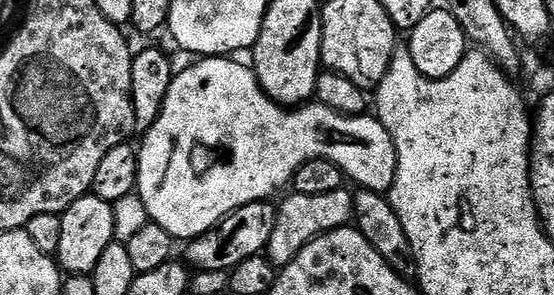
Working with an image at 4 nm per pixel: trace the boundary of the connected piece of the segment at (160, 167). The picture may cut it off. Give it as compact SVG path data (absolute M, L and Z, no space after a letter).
M207 56L202 60L192 61L195 62L192 66L185 67L180 74L178 71L172 77L171 87L165 96L165 104L161 108L161 112L157 116L155 123L142 135L143 147L140 145L137 150L139 155L139 184L137 195L144 202L144 206L147 209L147 217L150 221L156 222L161 228L165 228L165 232L169 232L172 238L176 240L196 238L205 232L209 232L209 228L213 228L222 218L229 216L243 205L274 199L274 194L282 186L290 187L294 183L295 173L306 162L312 162L318 158L324 158L326 162L332 162L334 166L338 166L350 181L352 178L356 182L354 184L356 187L372 190L381 195L386 195L390 191L393 180L397 176L397 152L395 151L395 145L389 136L389 132L379 123L378 117L368 116L367 114L345 116L318 104L304 104L298 108L280 106L279 103L272 100L261 88L254 69L250 65L242 66L241 63L235 61L239 60L231 56Z

